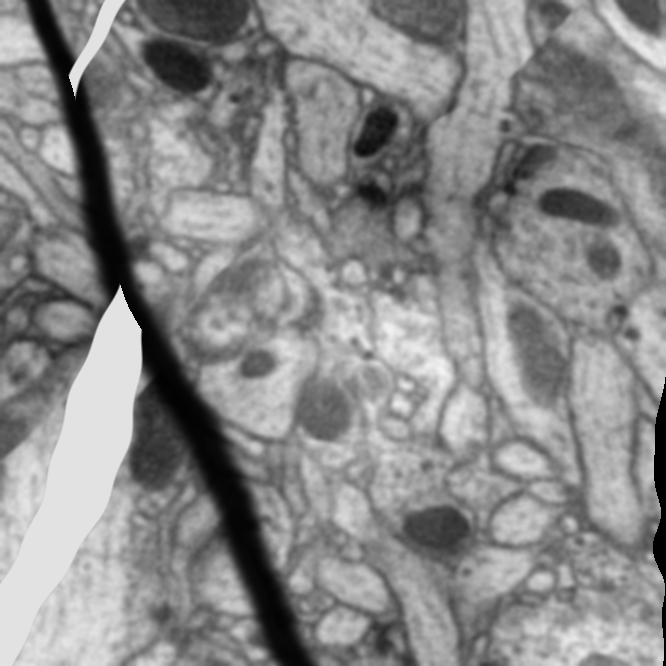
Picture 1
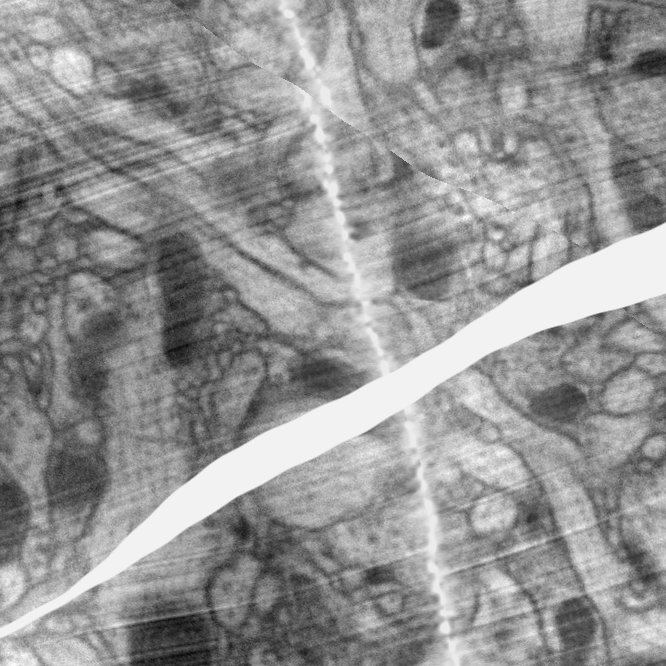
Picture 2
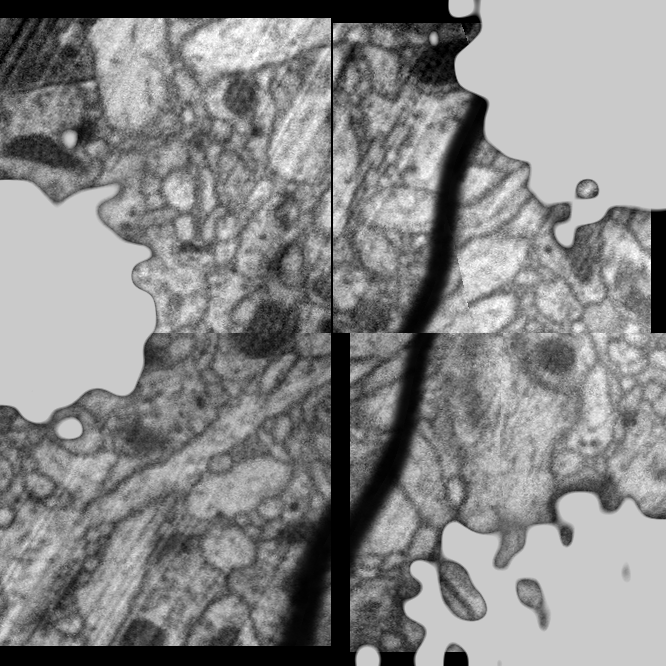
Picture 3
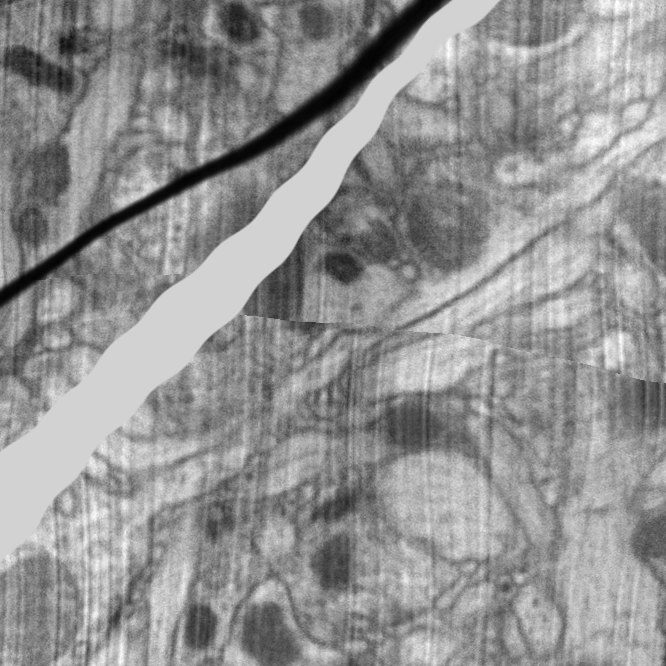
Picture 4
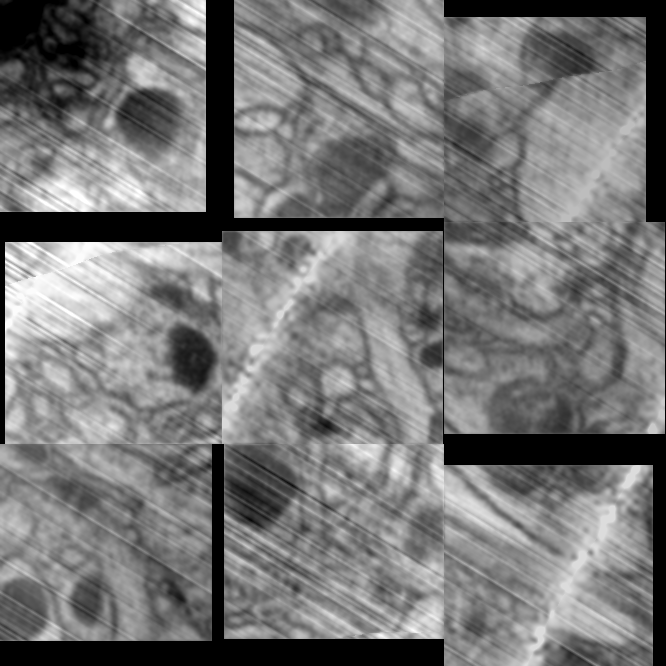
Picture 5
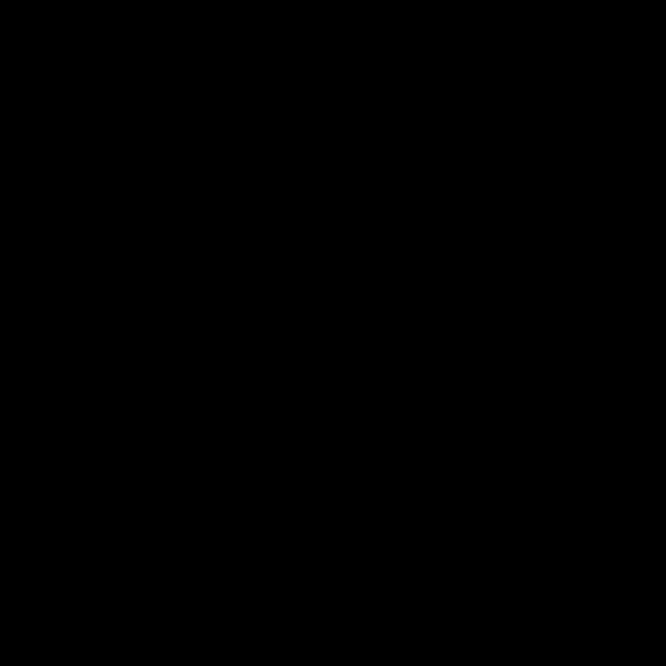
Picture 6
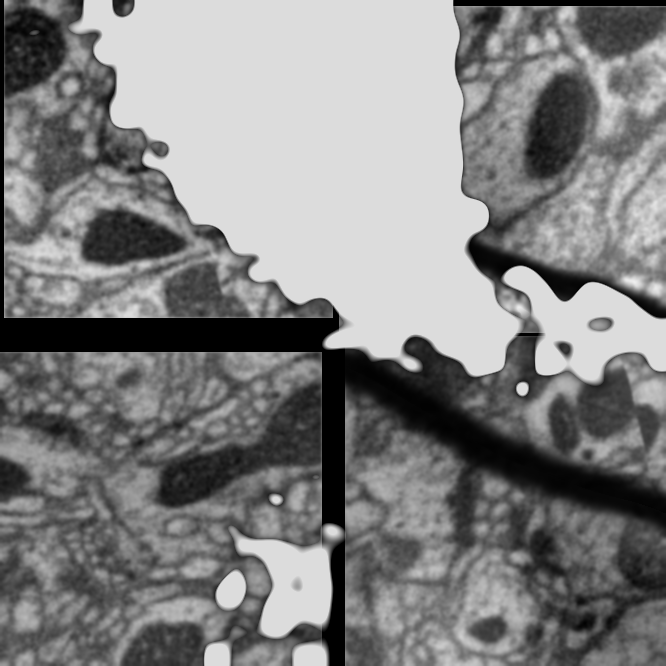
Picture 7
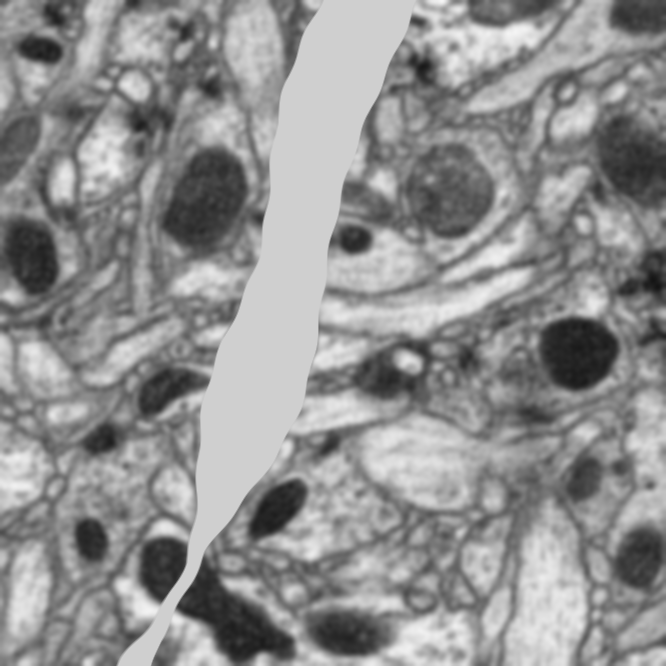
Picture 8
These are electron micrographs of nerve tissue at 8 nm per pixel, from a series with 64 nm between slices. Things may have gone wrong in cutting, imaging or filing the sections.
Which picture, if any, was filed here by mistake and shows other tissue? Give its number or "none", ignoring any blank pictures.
7

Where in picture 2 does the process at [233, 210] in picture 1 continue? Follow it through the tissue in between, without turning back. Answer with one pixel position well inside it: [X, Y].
[260, 89]

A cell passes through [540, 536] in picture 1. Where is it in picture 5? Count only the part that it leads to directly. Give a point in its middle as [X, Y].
[425, 618]

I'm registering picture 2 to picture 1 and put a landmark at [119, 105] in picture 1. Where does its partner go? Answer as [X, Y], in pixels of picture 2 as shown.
[200, 7]

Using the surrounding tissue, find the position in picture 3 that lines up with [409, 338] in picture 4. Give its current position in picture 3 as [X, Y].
[394, 372]

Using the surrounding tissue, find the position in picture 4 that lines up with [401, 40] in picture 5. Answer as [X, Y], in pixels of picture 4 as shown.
[602, 74]

